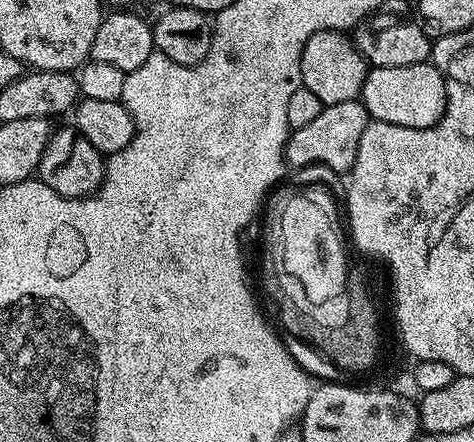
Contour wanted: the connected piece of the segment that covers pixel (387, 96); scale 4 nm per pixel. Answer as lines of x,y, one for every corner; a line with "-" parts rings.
429,60
403,68
375,66
366,73
359,101
372,121
399,124
403,128
427,128
436,124
445,111
445,78

